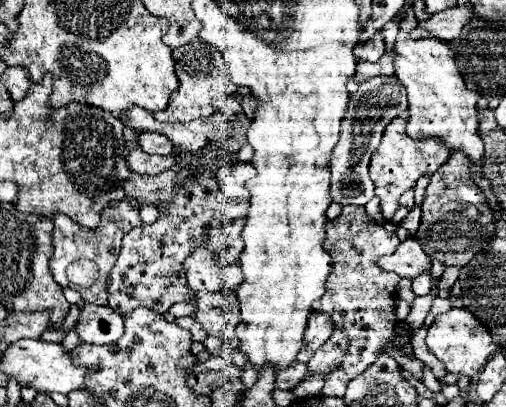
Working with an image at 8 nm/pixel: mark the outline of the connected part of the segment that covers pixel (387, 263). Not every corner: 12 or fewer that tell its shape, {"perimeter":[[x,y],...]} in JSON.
{"perimeter":[[414,237],[398,251],[380,257],[380,267],[414,279],[430,271],[432,261]]}

